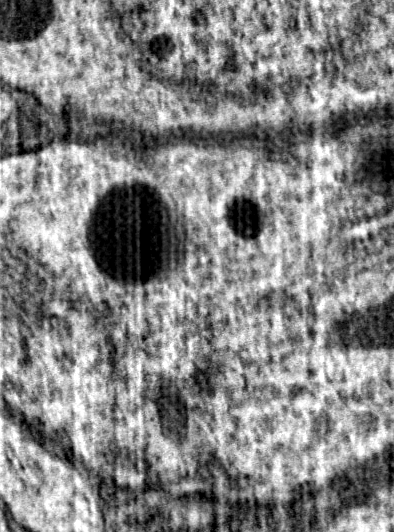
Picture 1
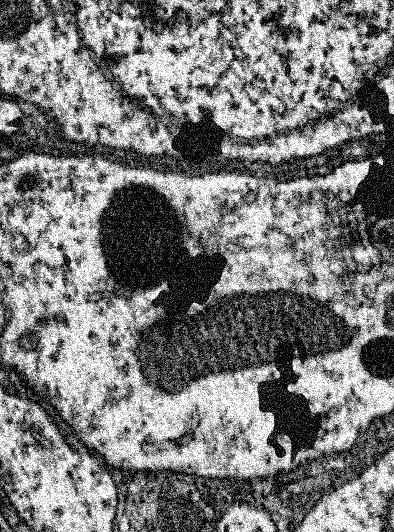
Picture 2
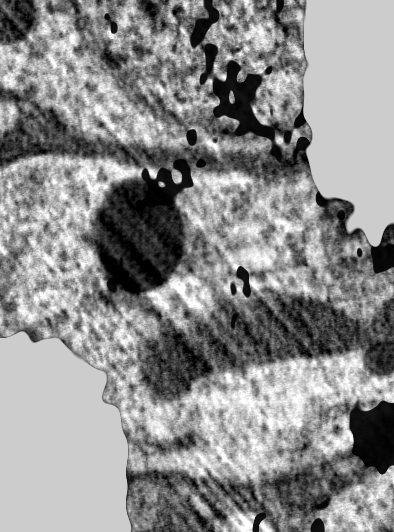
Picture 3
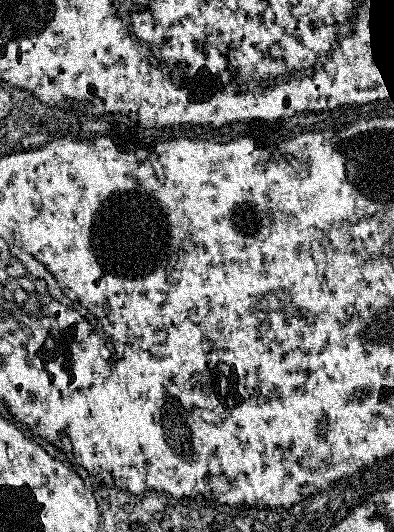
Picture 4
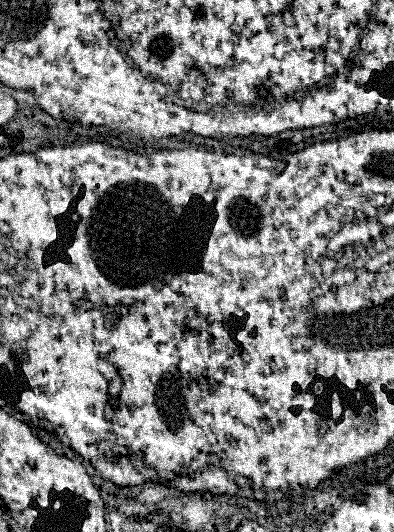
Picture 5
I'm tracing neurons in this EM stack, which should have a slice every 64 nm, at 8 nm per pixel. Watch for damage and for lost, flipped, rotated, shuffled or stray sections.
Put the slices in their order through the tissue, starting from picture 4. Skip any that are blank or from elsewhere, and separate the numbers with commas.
4, 1, 5, 3, 2

